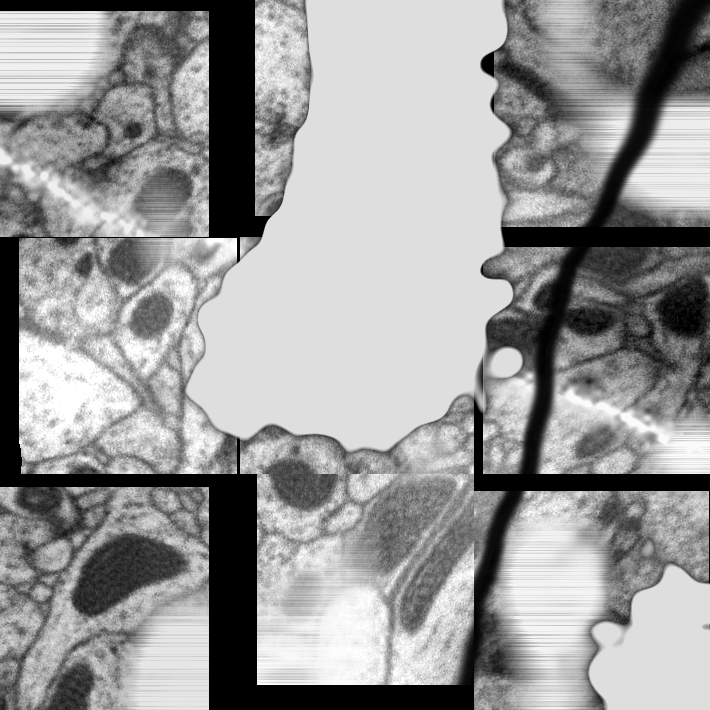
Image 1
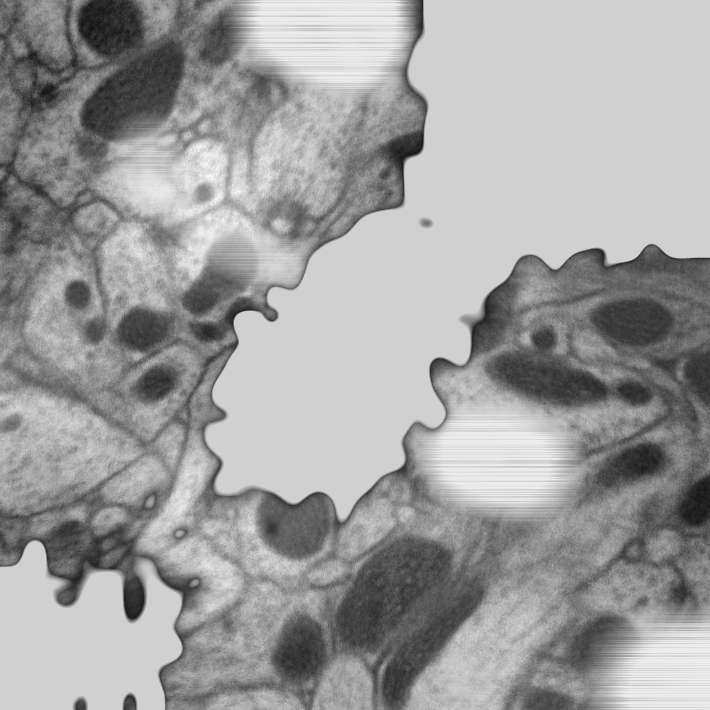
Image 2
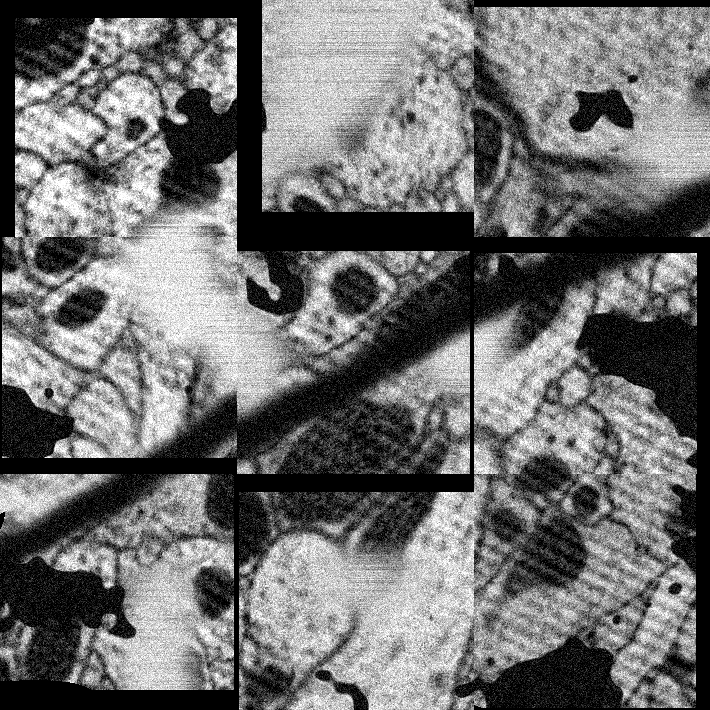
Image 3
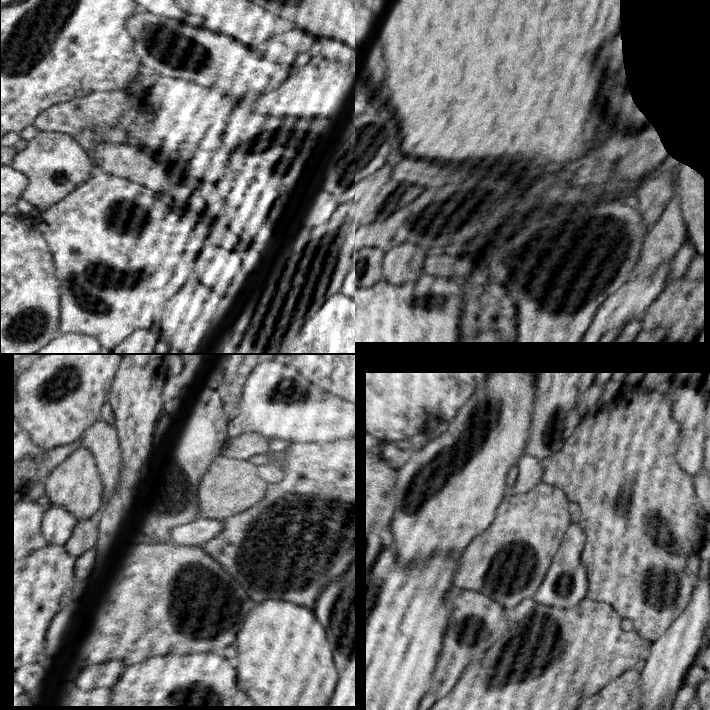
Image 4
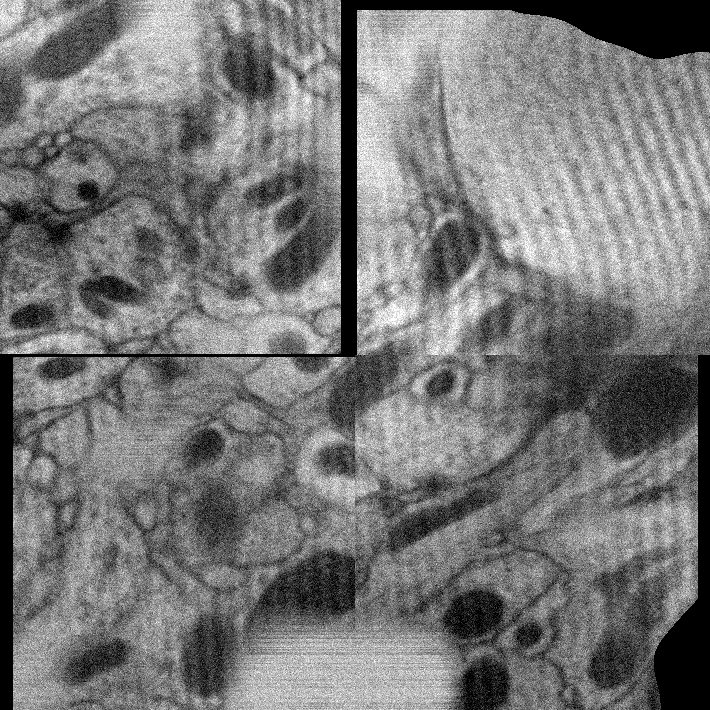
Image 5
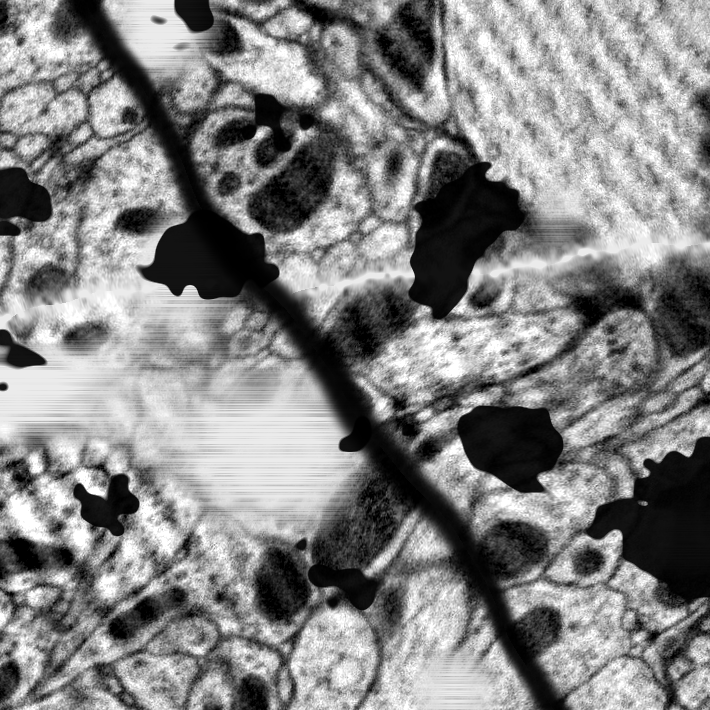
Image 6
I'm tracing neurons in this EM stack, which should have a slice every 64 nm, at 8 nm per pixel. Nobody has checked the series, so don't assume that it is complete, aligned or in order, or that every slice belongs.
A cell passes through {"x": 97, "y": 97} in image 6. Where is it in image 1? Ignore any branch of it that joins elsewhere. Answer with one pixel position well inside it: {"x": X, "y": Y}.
{"x": 128, "y": 109}

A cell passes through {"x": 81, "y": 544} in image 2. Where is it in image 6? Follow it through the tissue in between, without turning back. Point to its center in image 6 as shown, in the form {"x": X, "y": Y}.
{"x": 65, "y": 448}

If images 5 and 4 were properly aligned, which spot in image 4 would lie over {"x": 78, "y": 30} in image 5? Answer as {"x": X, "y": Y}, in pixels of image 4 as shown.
{"x": 29, "y": 27}

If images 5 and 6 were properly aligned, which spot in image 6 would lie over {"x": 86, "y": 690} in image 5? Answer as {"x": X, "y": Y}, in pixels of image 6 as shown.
{"x": 140, "y": 641}

